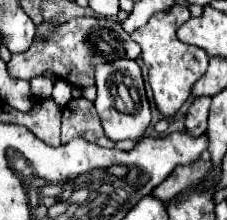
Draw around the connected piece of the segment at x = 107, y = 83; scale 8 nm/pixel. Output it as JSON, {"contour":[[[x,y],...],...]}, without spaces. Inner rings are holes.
{"contour":[[[115,60],[99,64],[99,68],[95,68],[95,88],[97,88],[97,98],[93,104],[101,118],[107,138],[111,138],[113,142],[139,140],[151,122],[151,110],[145,96],[139,64],[135,60]]]}

